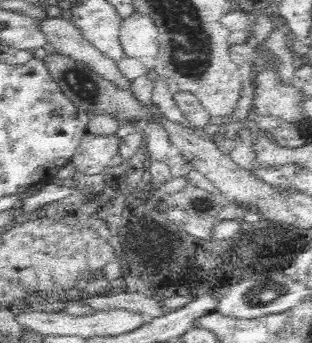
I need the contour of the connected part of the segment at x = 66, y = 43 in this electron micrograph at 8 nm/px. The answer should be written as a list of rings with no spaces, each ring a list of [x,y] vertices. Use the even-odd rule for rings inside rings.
[[[46,16],[38,21],[42,26],[42,32],[46,34],[48,43],[54,46],[57,53],[71,57],[73,61],[89,67],[94,73],[102,76],[116,89],[132,91],[132,81],[124,77],[124,73],[118,69],[118,61],[108,58],[100,50],[96,49],[81,34],[81,31],[66,19],[52,19]]]

